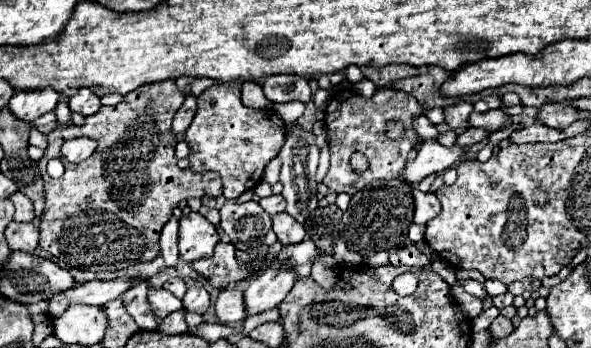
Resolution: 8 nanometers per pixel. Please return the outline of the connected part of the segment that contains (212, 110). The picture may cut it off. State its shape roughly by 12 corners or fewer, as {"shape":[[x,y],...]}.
{"shape":[[239,84],[197,96],[189,170],[217,172],[235,200],[261,182],[285,140],[271,108]]}

